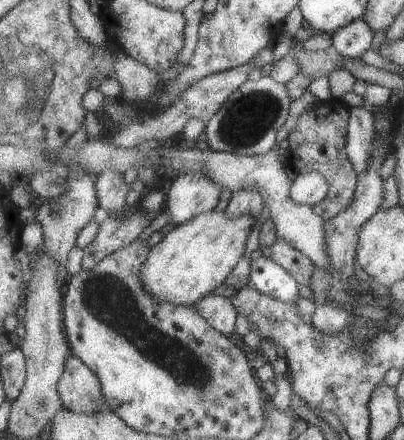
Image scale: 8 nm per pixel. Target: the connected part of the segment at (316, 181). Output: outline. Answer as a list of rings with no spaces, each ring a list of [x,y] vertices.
[[[320,172],[298,173],[291,192],[295,202],[302,205],[316,205],[327,198],[330,193],[330,182]]]

